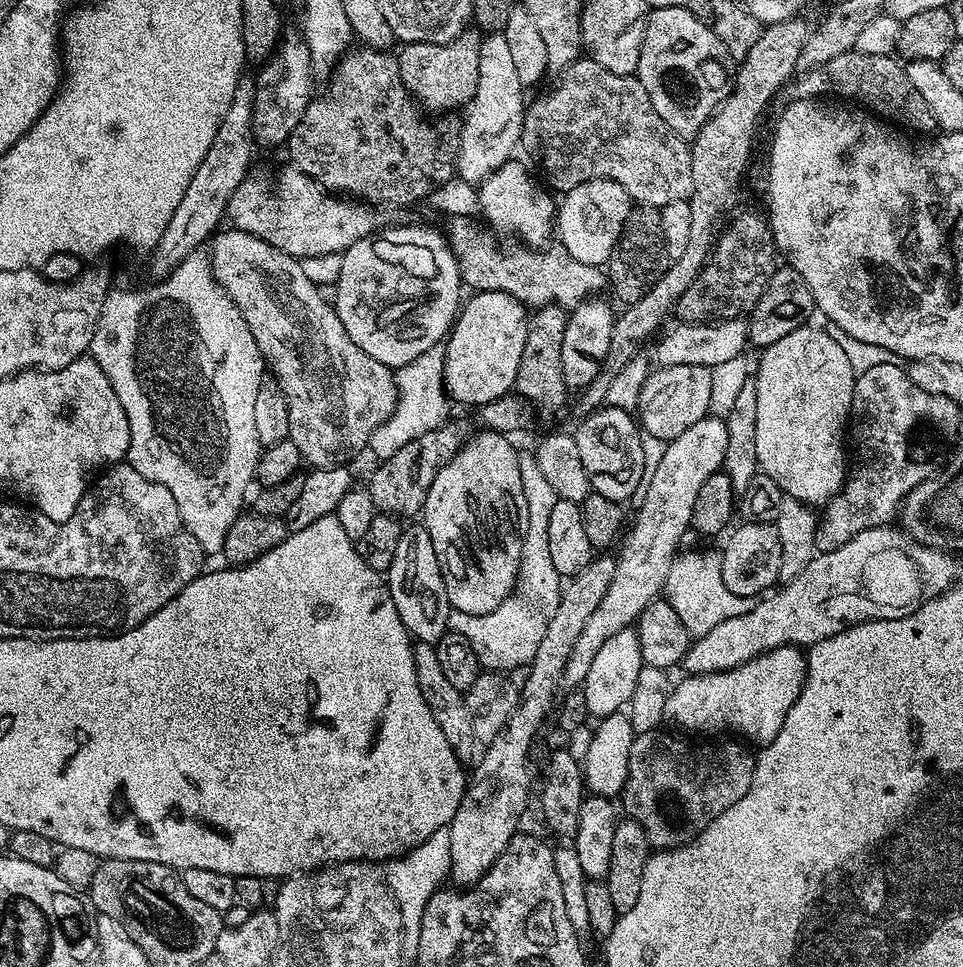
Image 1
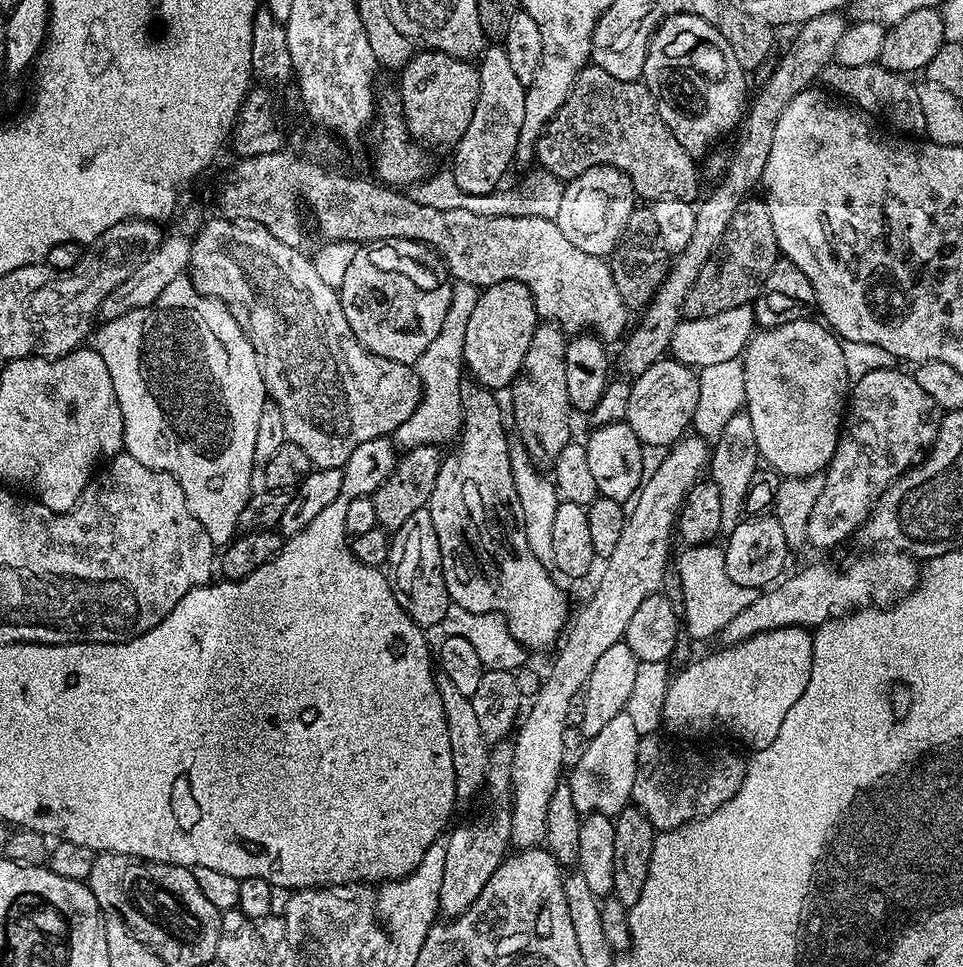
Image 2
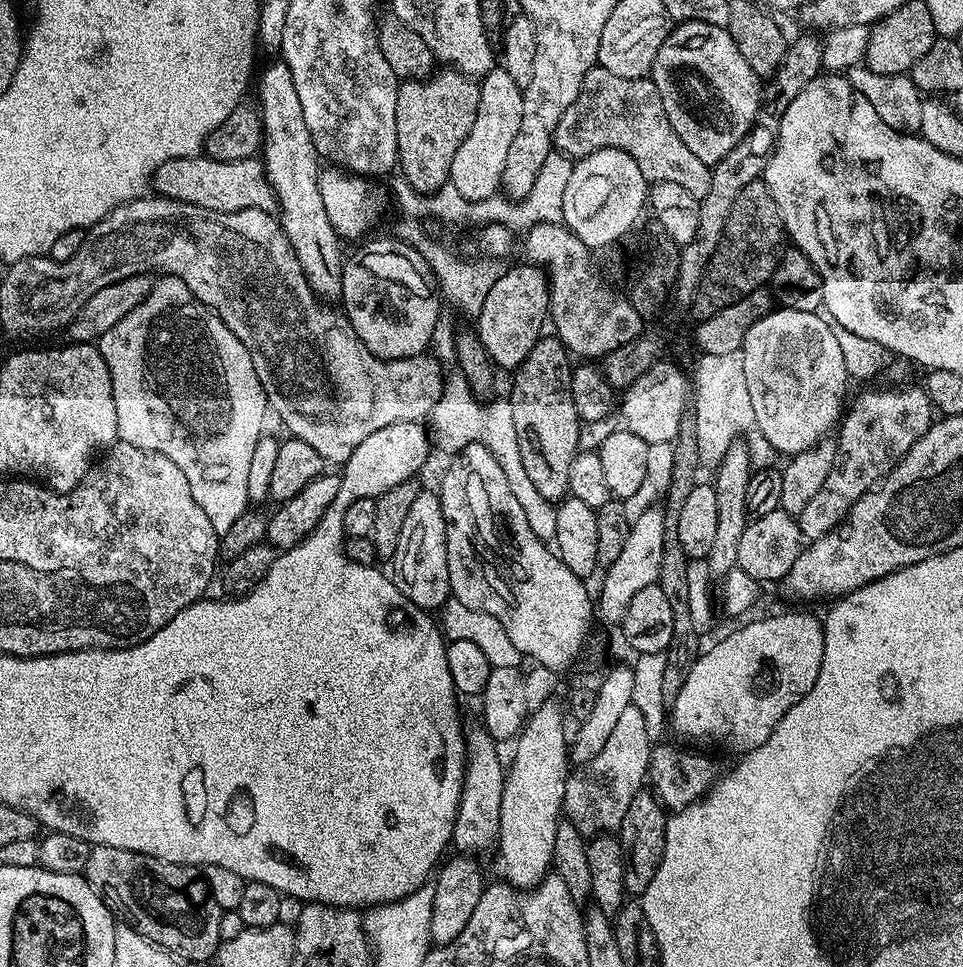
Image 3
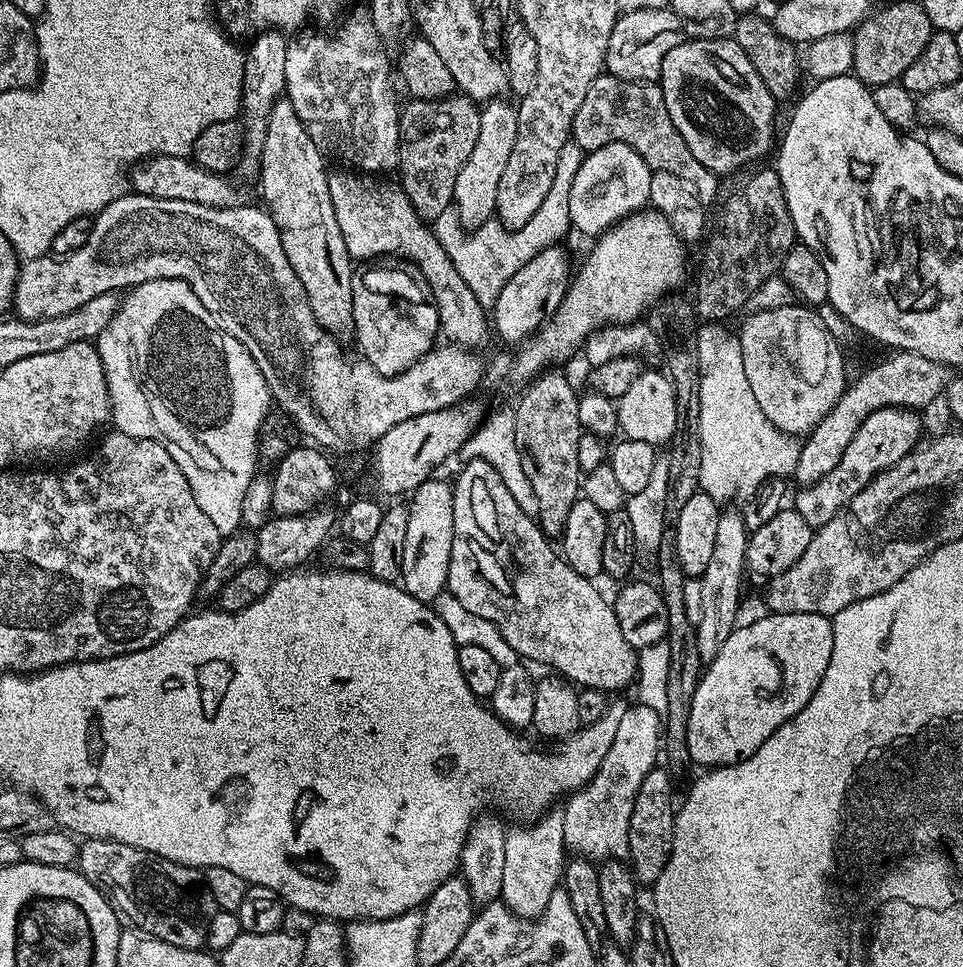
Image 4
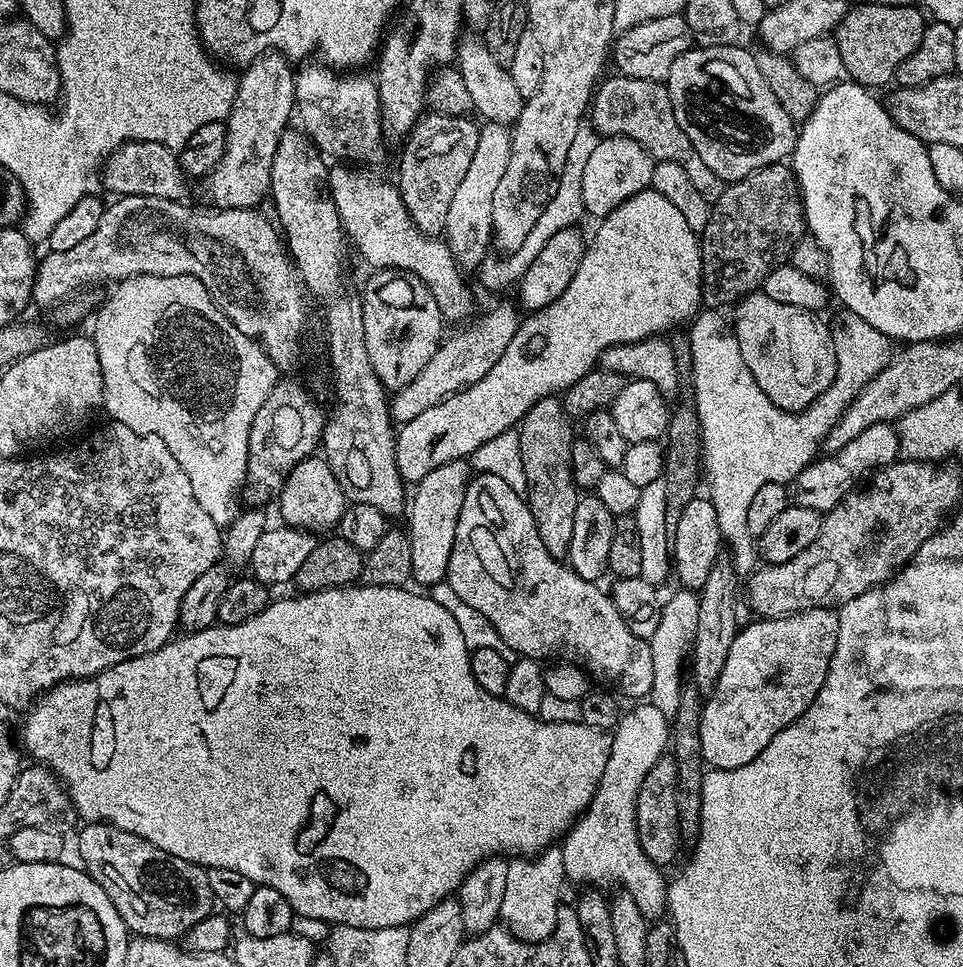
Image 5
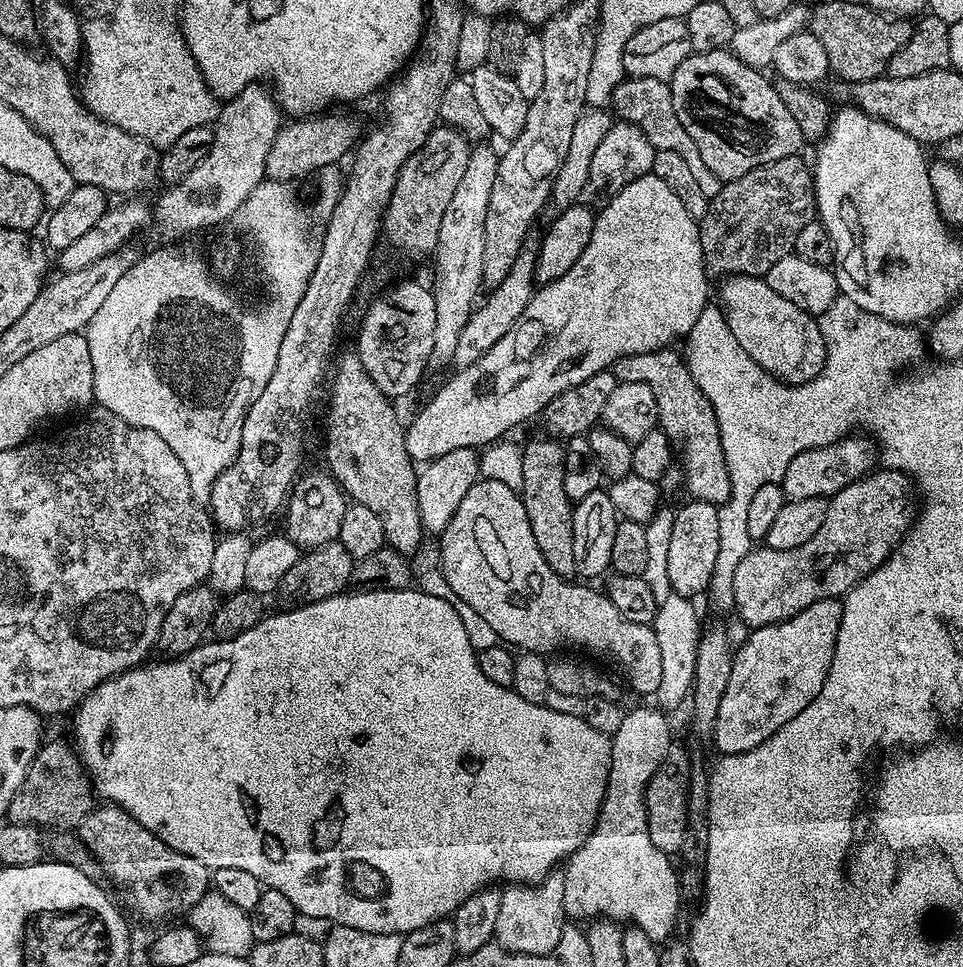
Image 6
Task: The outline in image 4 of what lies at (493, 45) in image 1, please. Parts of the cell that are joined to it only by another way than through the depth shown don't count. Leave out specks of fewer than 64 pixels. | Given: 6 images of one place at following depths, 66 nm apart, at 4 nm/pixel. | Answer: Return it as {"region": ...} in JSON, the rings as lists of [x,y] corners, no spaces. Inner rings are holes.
{"region":[[[504,98],[489,100],[480,108],[480,125],[478,126],[478,142],[474,142],[474,150],[470,150],[470,158],[458,170],[458,182],[454,182],[454,210],[460,215],[460,223],[471,230],[482,226],[493,217],[498,198],[498,182],[502,178],[502,170],[506,170],[506,161],[510,158],[510,150],[514,150],[514,138],[518,134],[517,105],[507,104]]]}

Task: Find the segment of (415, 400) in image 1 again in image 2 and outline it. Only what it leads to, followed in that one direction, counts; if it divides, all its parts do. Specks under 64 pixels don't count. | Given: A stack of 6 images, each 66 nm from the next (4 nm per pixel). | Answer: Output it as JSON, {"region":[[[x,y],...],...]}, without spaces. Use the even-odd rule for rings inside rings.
{"region":[[[459,282],[452,285],[452,297],[450,298],[450,310],[446,310],[446,319],[442,322],[442,330],[438,330],[434,342],[426,346],[426,350],[416,359],[414,371],[420,378],[422,395],[420,405],[398,426],[394,433],[394,440],[403,449],[417,448],[419,444],[443,445],[443,440],[455,441],[462,431],[464,423],[464,407],[460,404],[460,389],[462,379],[460,375],[465,375],[466,365],[464,362],[464,342],[466,340],[466,322],[470,322],[470,314],[474,314],[474,306],[478,302],[480,292],[472,284],[461,284]]]}

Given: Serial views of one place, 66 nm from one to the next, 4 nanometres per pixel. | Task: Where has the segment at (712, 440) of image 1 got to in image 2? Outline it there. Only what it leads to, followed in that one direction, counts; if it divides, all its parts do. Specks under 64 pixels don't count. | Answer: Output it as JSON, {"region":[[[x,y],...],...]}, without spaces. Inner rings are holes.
{"region":[[[699,434],[685,435],[684,439],[663,453],[663,459],[656,471],[645,479],[638,499],[627,513],[628,521],[622,530],[622,539],[614,549],[614,554],[610,554],[603,565],[604,573],[601,574],[592,597],[585,602],[584,609],[577,616],[575,613],[559,645],[560,653],[557,654],[544,685],[537,690],[528,717],[526,712],[515,733],[517,736],[512,747],[511,794],[512,844],[520,847],[517,849],[531,850],[545,843],[548,834],[548,807],[565,771],[564,731],[570,727],[566,718],[570,698],[585,691],[584,683],[591,678],[595,668],[597,671],[601,667],[606,650],[623,641],[626,626],[630,626],[630,617],[638,611],[639,604],[661,591],[664,575],[670,570],[668,539],[676,532],[676,517],[686,494],[701,479],[703,472],[700,471],[703,468],[705,471],[709,464],[710,444]]]}

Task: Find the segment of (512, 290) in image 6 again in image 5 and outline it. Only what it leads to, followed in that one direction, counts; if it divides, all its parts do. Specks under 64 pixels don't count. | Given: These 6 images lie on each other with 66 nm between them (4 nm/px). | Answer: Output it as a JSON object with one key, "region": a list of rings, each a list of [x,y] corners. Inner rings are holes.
{"region":[[[496,304],[481,320],[473,319],[465,323],[461,332],[445,339],[436,353],[418,370],[418,374],[404,388],[395,389],[390,400],[393,421],[397,425],[410,422],[410,418],[418,418],[422,410],[430,410],[430,406],[438,406],[448,396],[461,392],[478,380],[484,378],[488,371],[502,358],[506,346],[510,346],[510,338],[518,330],[522,316],[516,313],[517,305]]]}

